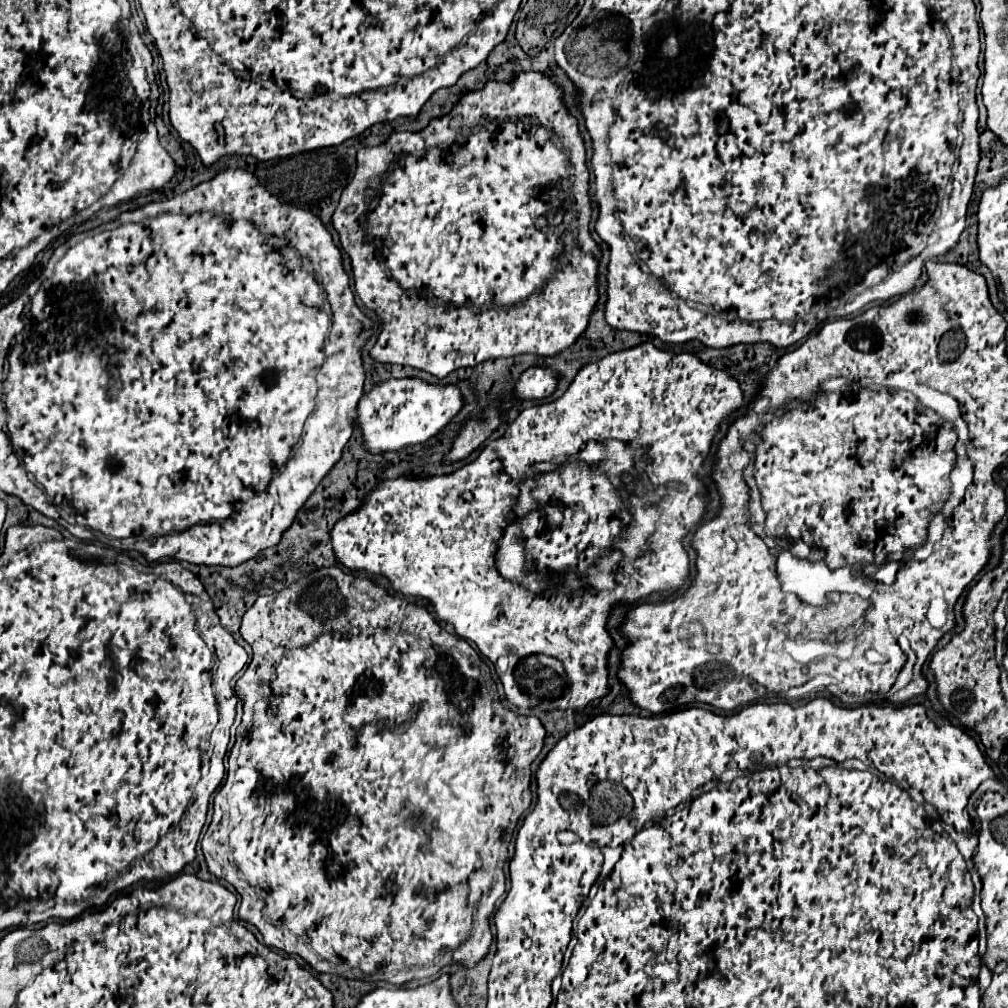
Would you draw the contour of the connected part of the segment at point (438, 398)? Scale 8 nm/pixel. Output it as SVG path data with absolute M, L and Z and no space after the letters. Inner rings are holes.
M419 378L389 380L375 386L369 394L361 398L355 426L363 432L365 450L373 454L401 450L429 440L461 410L461 406L463 398L459 388L455 386L435 386Z

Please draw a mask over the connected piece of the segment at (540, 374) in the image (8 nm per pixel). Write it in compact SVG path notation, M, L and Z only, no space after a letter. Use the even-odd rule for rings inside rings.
M533 366L525 370L515 384L515 394L519 394L521 400L535 400L535 398L547 398L557 390L559 372L553 368L539 368Z

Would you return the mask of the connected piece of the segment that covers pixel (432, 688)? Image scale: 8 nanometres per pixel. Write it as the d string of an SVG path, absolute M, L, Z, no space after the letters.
M333 566L333 568L319 568L315 572L311 572L309 576L293 582L291 586L283 588L281 592L273 592L271 596L259 596L257 602L245 612L243 616L243 624L241 624L241 636L243 640L251 646L253 650L253 660L249 664L249 668L245 670L245 674L237 680L237 696L243 700L243 722L241 722L241 730L237 734L235 746L231 748L229 754L229 764L227 764L227 778L225 784L221 786L221 790L215 796L215 812L213 812L213 820L209 824L209 830L201 842L203 852L205 852L205 860L209 866L209 872L213 876L217 876L219 880L227 880L231 886L235 886L235 890L241 894L243 904L239 908L239 918L253 924L261 934L263 940L269 948L279 948L287 954L297 954L301 956L313 970L317 972L327 972L327 974L337 974L341 978L357 978L357 980L365 980L365 982L389 982L389 984L405 984L409 980L423 980L423 978L431 978L435 976L441 968L453 964L461 964L465 968L475 968L477 962L481 962L487 954L489 954L489 946L491 946L491 932L489 932L489 922L487 922L487 910L493 910L495 900L505 892L505 876L503 876L503 860L501 860L501 850L503 850L503 858L507 854L507 844L513 836L513 828L517 826L521 814L529 808L531 804L531 790L529 790L529 780L531 780L531 762L537 758L537 754L543 748L543 738L545 738L545 728L541 724L541 720L537 716L519 716L517 712L511 712L509 708L505 710L499 702L497 696L497 688L495 682L491 680L489 674L489 666L479 658L479 654L461 640L461 650L451 650L459 644L459 638L449 634L447 630L443 630L439 626L439 622L429 614L429 610L425 606L419 606L415 602L409 602L405 598L395 598L389 592L385 592L383 588L379 588L373 580L369 578L359 578L355 574L343 572L341 568Z

